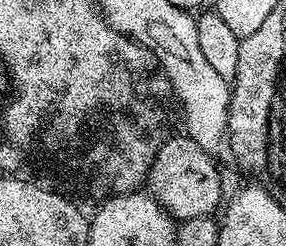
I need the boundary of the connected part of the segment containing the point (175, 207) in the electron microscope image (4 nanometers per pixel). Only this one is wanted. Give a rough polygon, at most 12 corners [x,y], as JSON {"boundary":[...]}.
{"boundary":[[187,134],[160,145],[147,185],[177,221],[211,217],[220,174]]}

